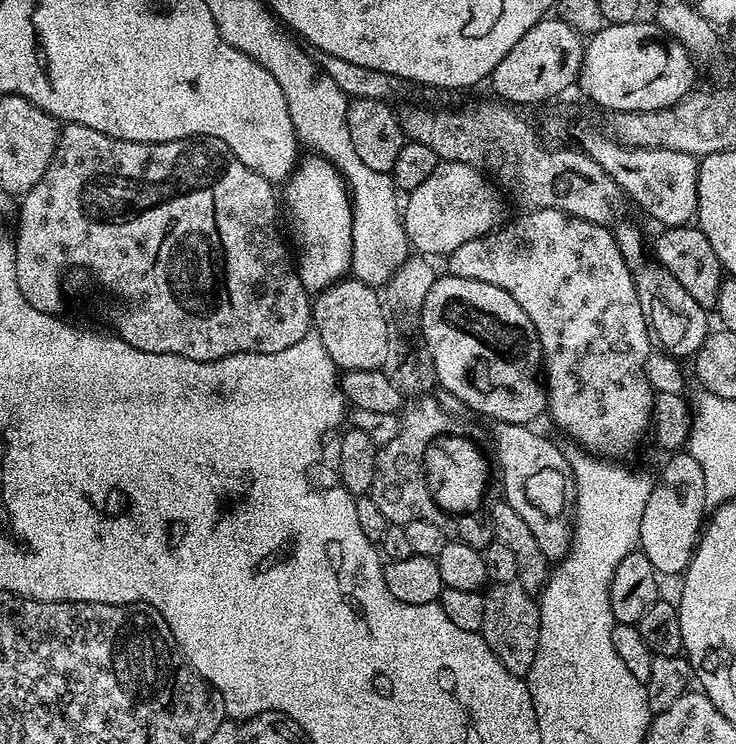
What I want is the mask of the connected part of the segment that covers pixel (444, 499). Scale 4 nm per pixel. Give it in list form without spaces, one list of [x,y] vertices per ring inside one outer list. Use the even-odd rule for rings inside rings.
[[[445,435],[433,440],[425,451],[424,475],[428,477],[428,488],[436,505],[448,514],[475,513],[488,488],[488,464],[490,468],[489,457],[487,460],[467,435]]]

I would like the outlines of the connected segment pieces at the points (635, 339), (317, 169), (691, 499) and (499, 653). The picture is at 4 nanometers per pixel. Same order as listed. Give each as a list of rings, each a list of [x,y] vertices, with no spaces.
[[[534,208],[525,211],[524,216],[517,220],[501,223],[499,226],[487,232],[484,236],[470,238],[470,242],[462,242],[458,250],[454,250],[446,257],[447,275],[457,276],[458,278],[470,278],[474,282],[490,282],[490,286],[498,286],[498,290],[506,290],[522,310],[526,310],[526,318],[534,322],[534,330],[538,330],[538,342],[542,346],[544,363],[542,365],[542,380],[546,385],[548,393],[547,415],[552,415],[552,420],[565,432],[569,441],[575,442],[584,451],[591,454],[599,454],[604,458],[628,458],[636,448],[636,440],[640,440],[650,428],[652,418],[652,402],[654,393],[650,382],[646,378],[646,362],[648,361],[649,352],[653,351],[654,345],[651,336],[648,335],[646,318],[642,314],[642,306],[638,302],[638,290],[632,281],[630,270],[622,258],[622,250],[618,250],[618,242],[611,227],[586,222],[577,216],[566,214],[562,210],[553,208]]]
[[[308,154],[292,169],[282,188],[282,200],[292,211],[294,263],[302,286],[309,294],[339,284],[352,267],[352,201],[340,169],[319,154]]]
[[[687,450],[677,451],[660,468],[660,473],[655,473],[652,481],[652,493],[646,498],[646,510],[642,510],[642,522],[640,523],[639,551],[650,558],[650,566],[664,578],[667,576],[679,577],[688,569],[692,560],[692,554],[696,550],[702,531],[702,525],[706,520],[708,508],[708,495],[706,494],[706,474],[702,474],[702,466]]]
[[[519,582],[492,584],[487,589],[484,605],[486,615],[482,618],[479,633],[494,650],[498,662],[510,670],[510,674],[527,677],[530,666],[534,666],[534,654],[538,650],[540,633],[540,605],[533,593],[527,592]]]

